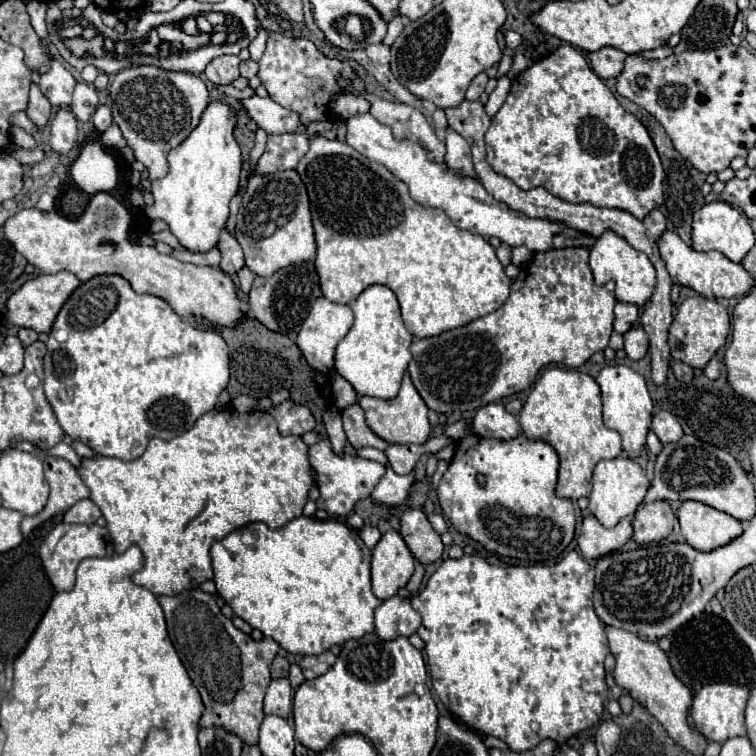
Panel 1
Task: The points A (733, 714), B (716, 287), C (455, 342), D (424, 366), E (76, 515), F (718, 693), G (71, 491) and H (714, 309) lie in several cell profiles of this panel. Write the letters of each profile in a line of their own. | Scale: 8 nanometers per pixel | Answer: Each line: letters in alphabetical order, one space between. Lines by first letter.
A F
B
C D
E
G
H

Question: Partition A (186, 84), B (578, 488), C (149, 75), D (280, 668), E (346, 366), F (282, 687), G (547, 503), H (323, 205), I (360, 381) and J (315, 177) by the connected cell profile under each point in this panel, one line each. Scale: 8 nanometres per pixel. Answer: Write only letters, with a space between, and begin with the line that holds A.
A C
B
D
E I
F
G
H J

